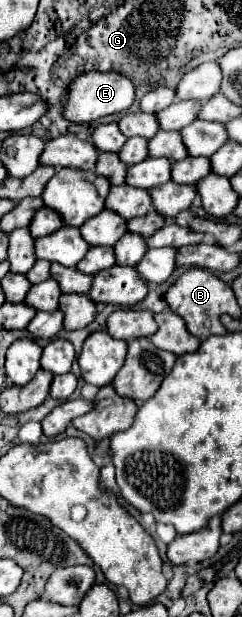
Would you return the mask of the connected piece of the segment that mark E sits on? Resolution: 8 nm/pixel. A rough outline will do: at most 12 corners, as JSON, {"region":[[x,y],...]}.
{"region":[[119,72],[71,82],[63,116],[93,122],[129,110],[135,86]]}

